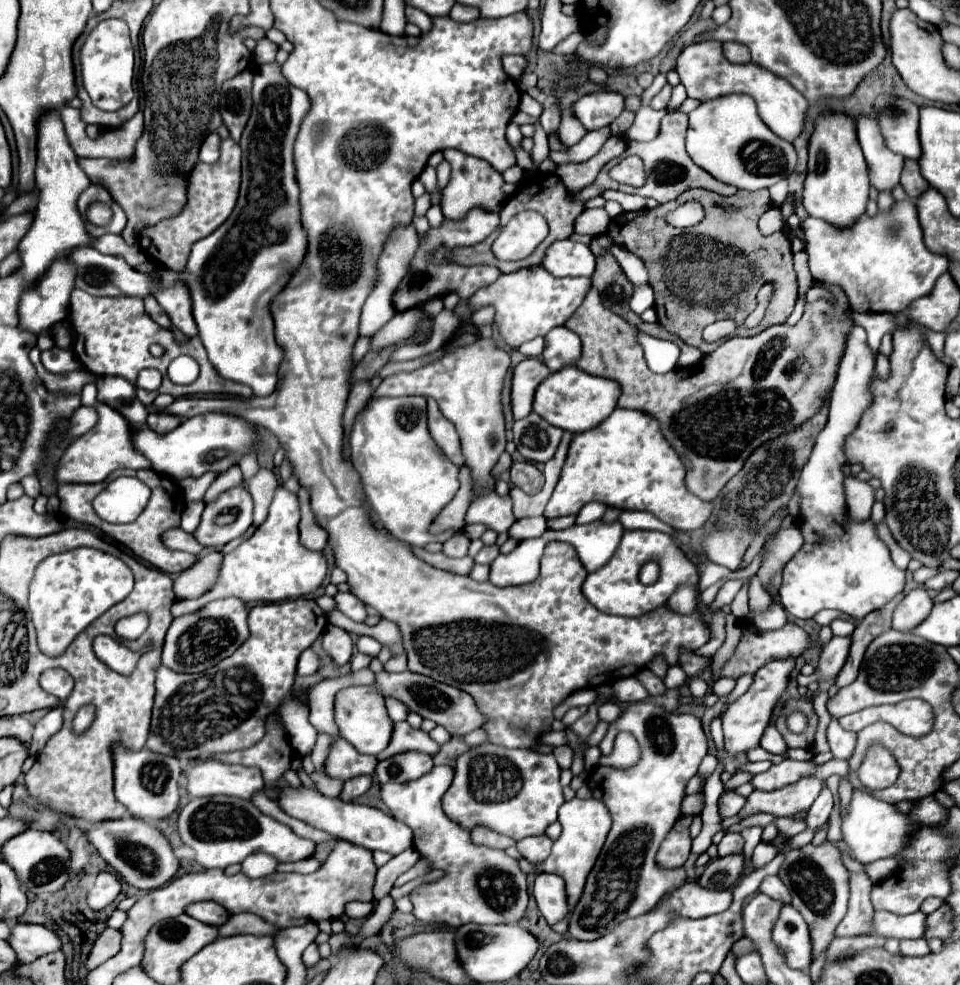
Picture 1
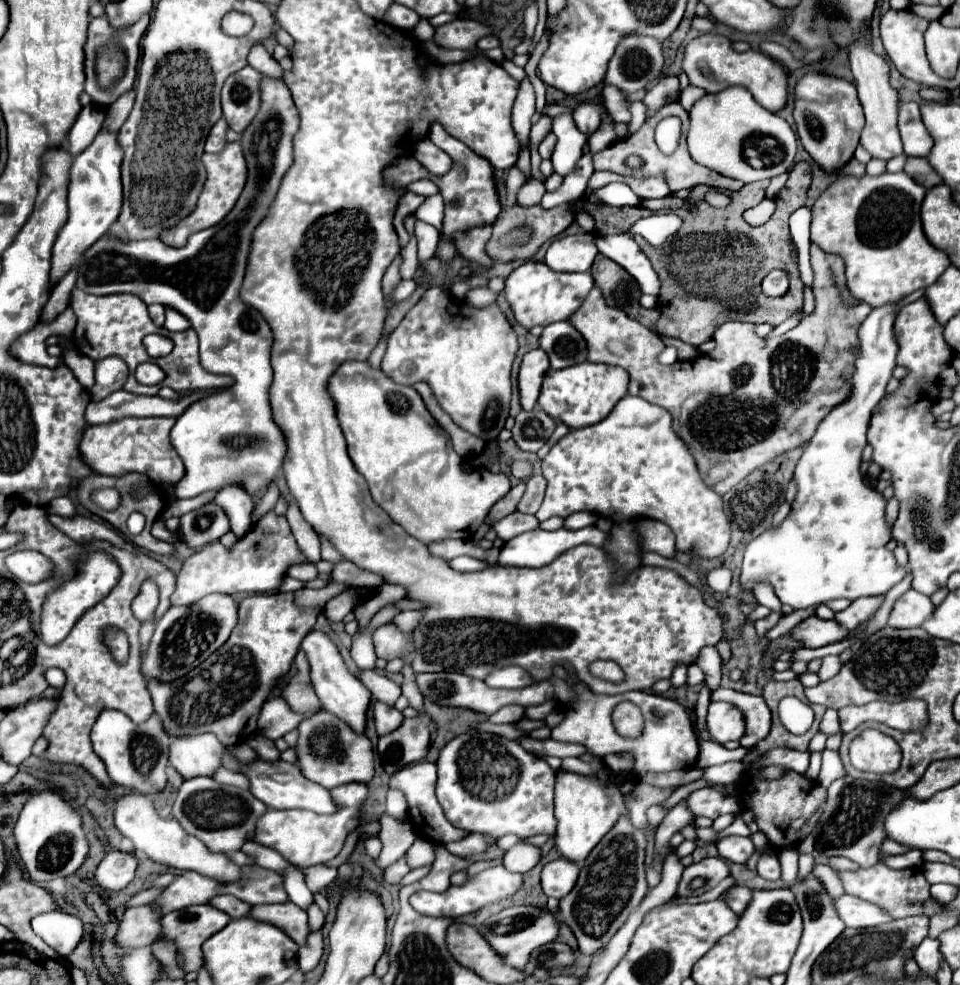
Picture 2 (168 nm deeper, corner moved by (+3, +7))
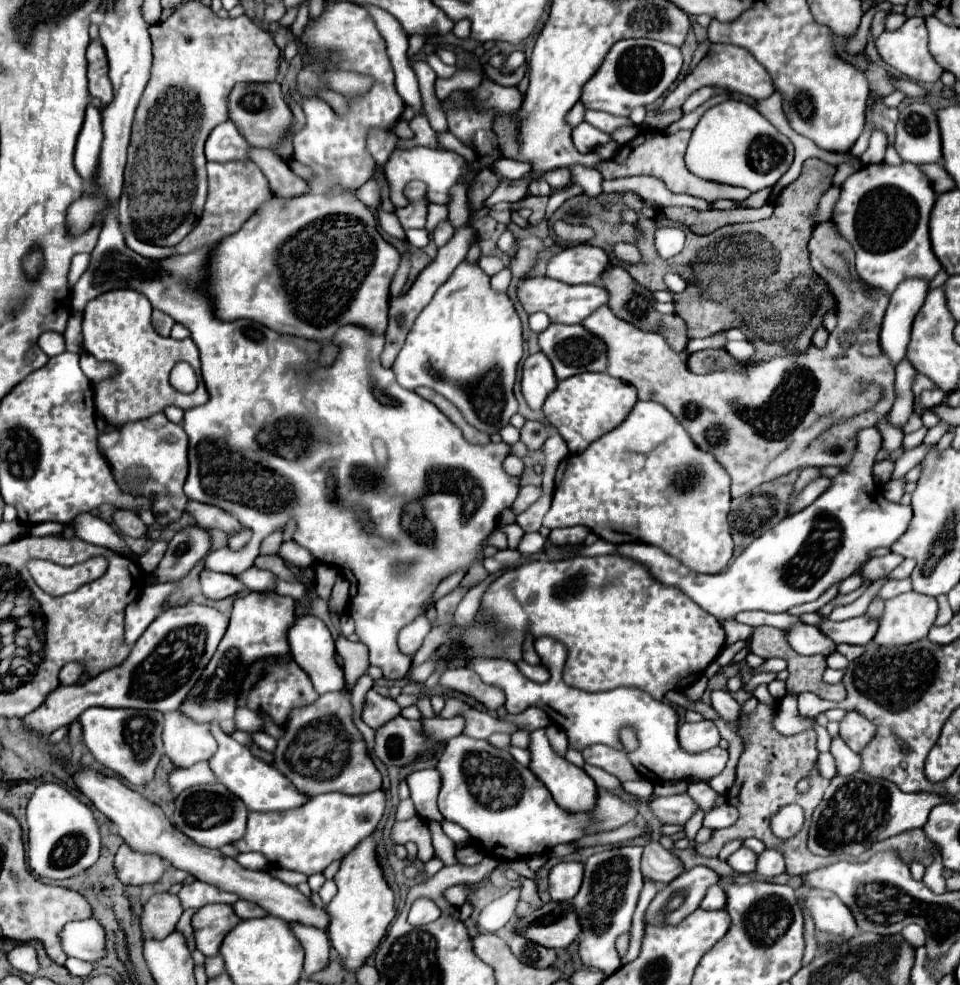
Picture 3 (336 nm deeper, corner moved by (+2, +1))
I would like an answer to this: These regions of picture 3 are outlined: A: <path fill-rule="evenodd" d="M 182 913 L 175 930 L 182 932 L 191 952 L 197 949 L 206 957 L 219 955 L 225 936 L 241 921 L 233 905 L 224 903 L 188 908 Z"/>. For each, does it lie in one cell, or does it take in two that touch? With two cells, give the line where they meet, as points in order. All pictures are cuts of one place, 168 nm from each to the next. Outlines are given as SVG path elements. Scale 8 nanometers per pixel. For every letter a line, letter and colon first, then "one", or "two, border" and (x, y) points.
A: two, border (197, 909), (190, 919), (192, 935), (195, 940), (194, 946), (196, 948)

